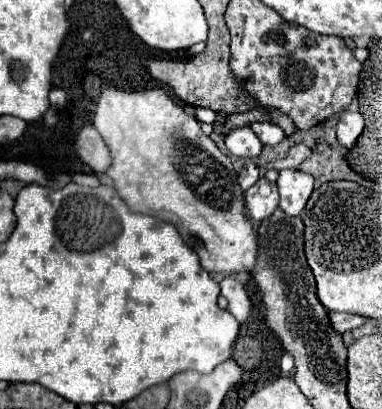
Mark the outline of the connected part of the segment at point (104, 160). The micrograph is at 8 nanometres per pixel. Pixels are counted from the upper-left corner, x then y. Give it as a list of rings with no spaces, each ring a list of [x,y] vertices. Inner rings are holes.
[[[85,126],[79,130],[75,140],[75,150],[77,150],[77,156],[85,164],[89,164],[97,174],[103,174],[109,170],[109,164],[111,164],[109,148],[105,146],[105,142],[101,140],[99,132],[93,126]]]

